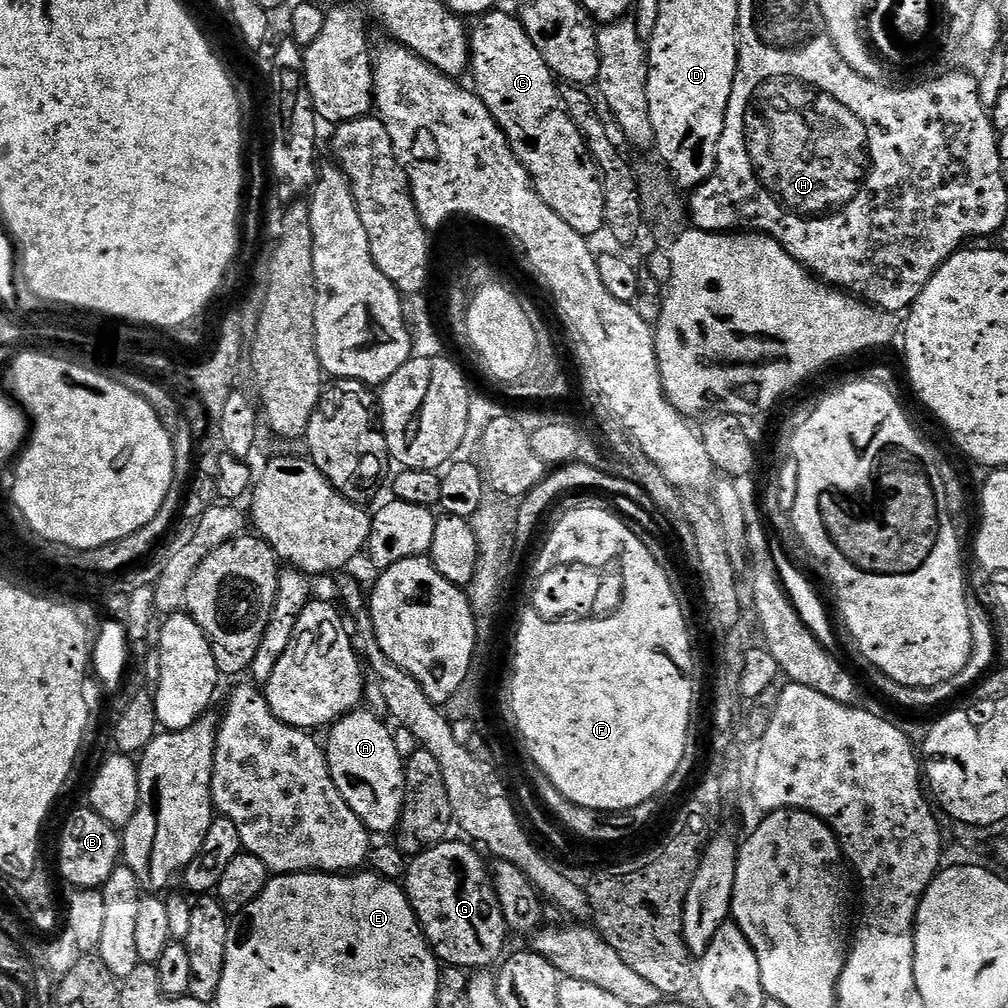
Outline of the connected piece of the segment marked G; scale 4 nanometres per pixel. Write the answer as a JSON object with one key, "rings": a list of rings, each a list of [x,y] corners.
{"rings":[[[449,838],[443,844],[427,848],[415,857],[416,865],[408,876],[406,891],[416,909],[424,929],[425,936],[433,945],[445,948],[448,953],[442,956],[445,965],[453,964],[456,968],[488,968],[504,952],[504,943],[510,937],[510,931],[501,916],[498,907],[497,891],[490,879],[490,868],[467,839]]]}

